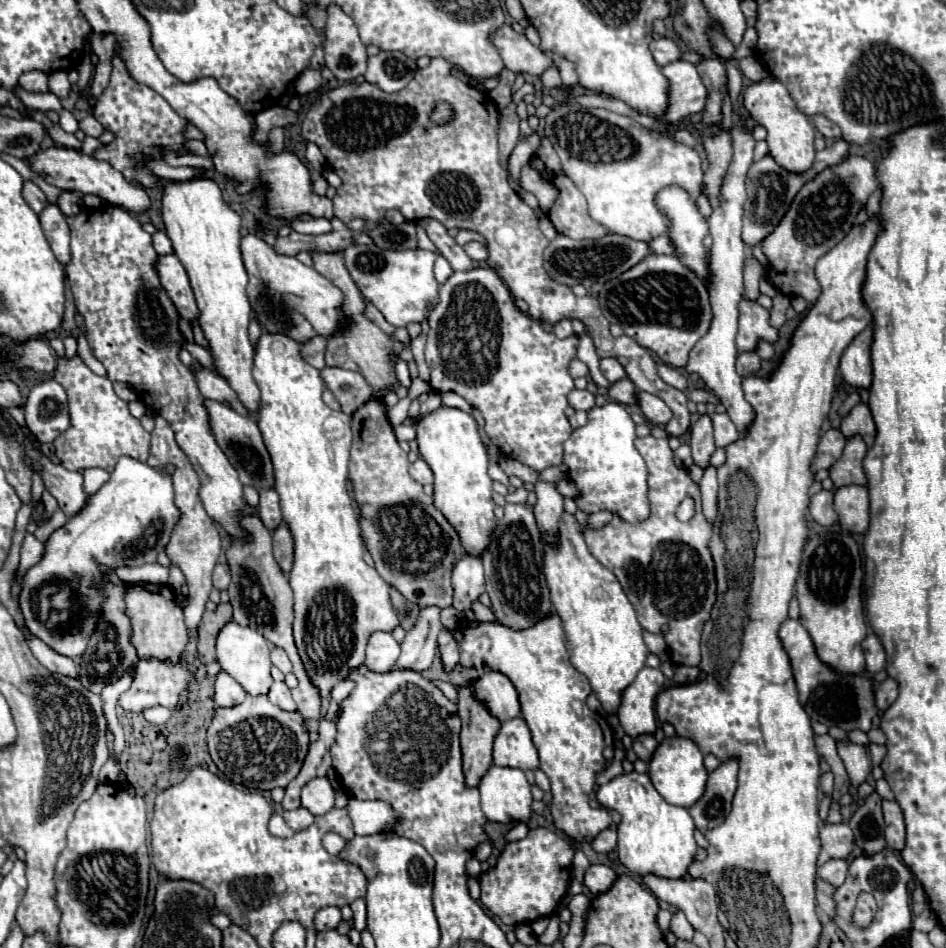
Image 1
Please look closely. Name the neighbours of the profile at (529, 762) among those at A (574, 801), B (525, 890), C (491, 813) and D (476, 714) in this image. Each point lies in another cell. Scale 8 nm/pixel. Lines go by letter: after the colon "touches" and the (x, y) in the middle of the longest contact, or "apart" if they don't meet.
A: touches (531, 739)
B: apart
C: touches (509, 766)
D: touches (493, 741)

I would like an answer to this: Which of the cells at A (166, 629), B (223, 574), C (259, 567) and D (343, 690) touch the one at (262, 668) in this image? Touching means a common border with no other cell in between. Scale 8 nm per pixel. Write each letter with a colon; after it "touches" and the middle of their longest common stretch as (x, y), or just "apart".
A: apart
B: apart
C: touches (254, 629)
D: apart

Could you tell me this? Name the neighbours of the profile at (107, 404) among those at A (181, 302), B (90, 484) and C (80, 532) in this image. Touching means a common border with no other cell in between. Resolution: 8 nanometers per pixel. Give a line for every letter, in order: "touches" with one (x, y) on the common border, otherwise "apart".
A: apart
B: touches (99, 468)
C: touches (131, 458)

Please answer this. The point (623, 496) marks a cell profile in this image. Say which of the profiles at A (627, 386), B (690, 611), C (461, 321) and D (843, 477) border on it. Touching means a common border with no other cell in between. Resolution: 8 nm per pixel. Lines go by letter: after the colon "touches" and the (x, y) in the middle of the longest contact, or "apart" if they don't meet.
A: touches (619, 402)
B: touches (646, 492)
C: touches (563, 445)
D: apart

